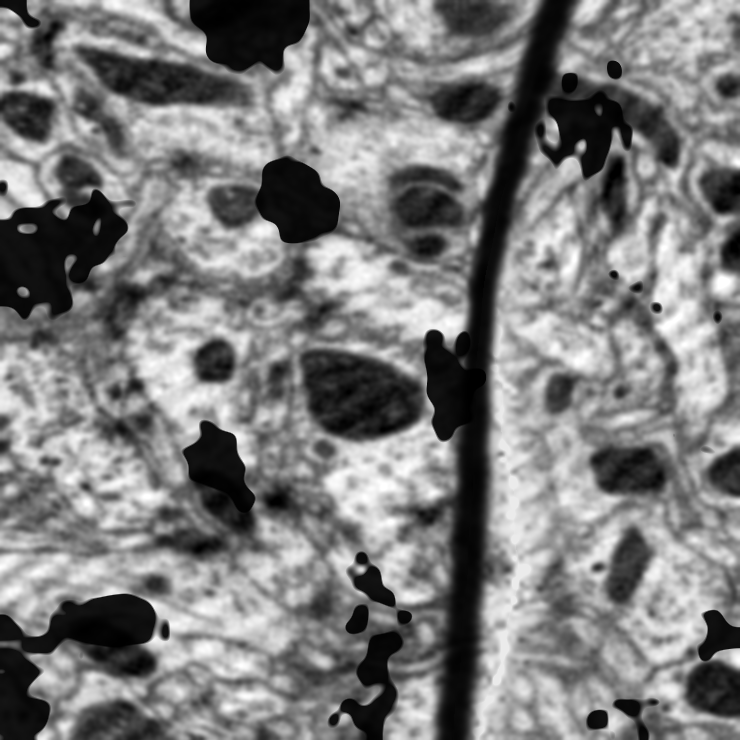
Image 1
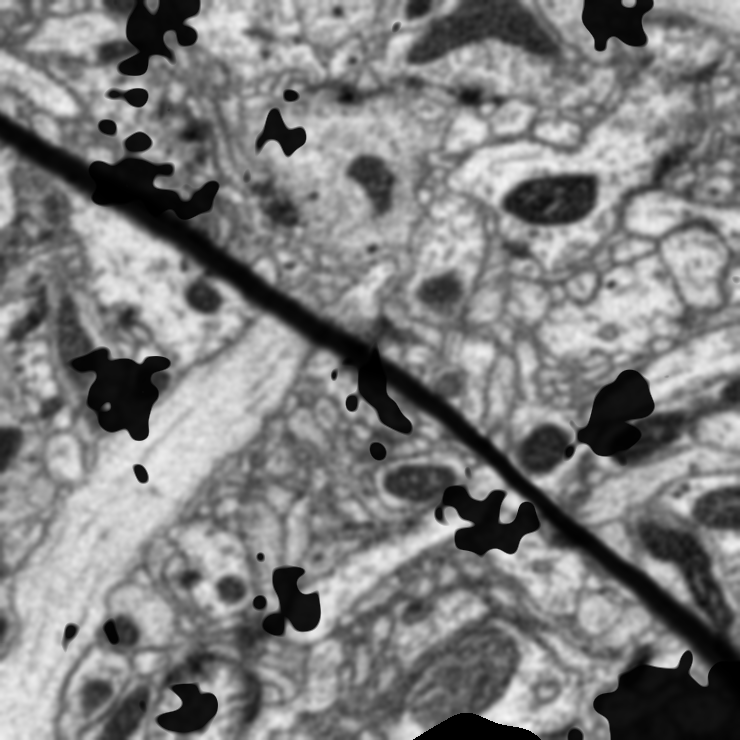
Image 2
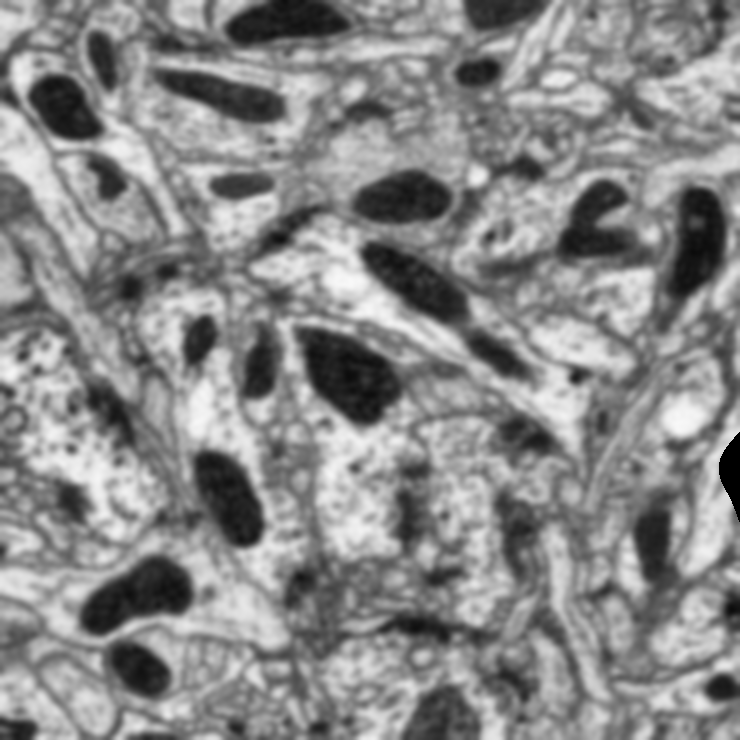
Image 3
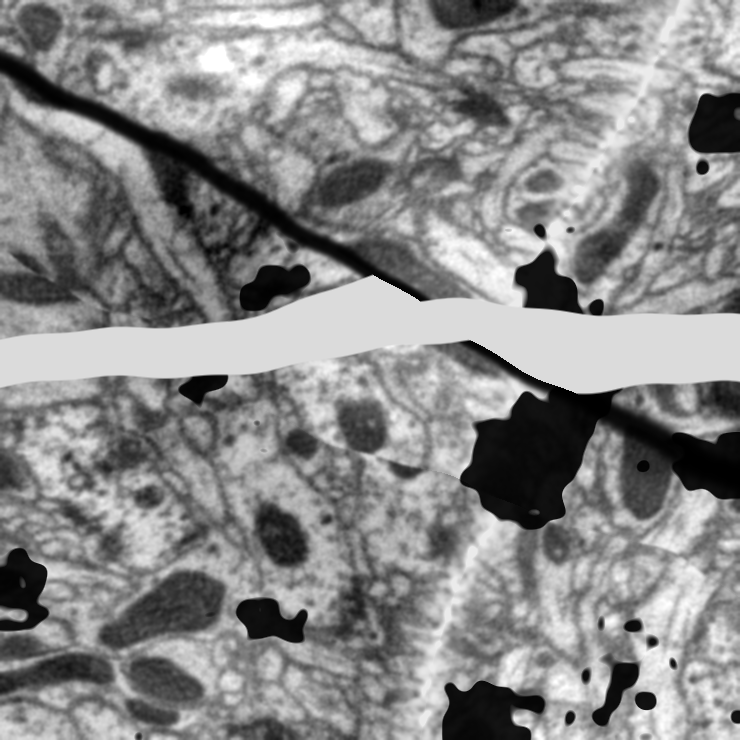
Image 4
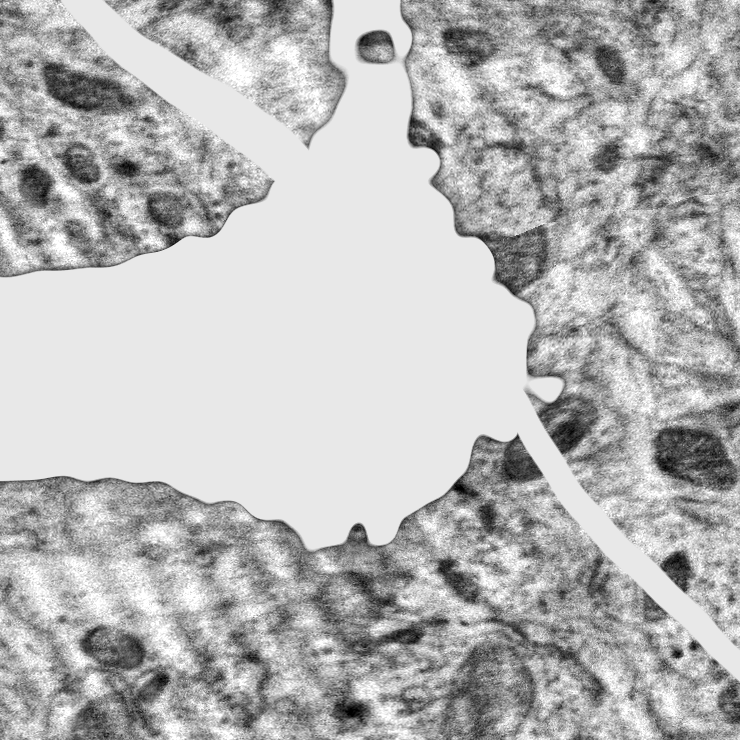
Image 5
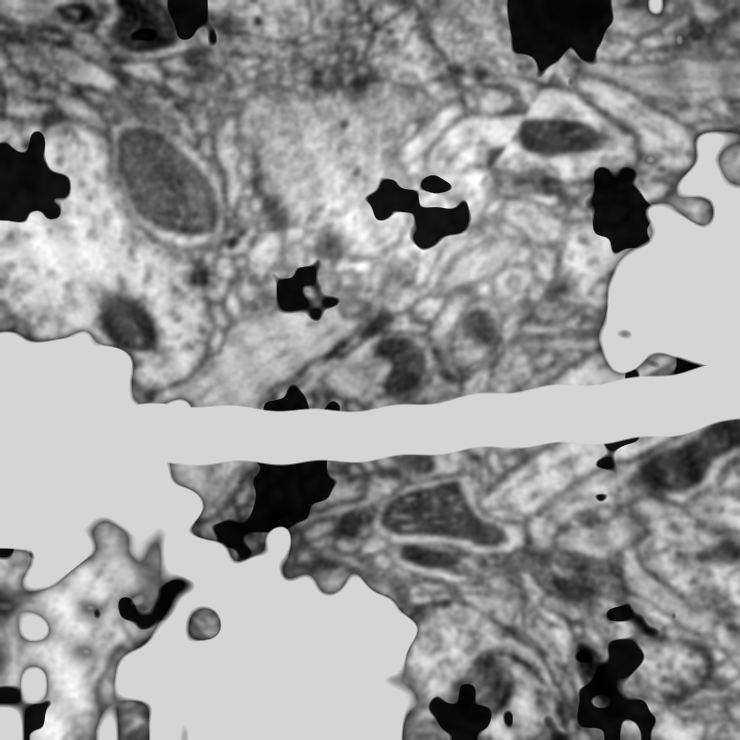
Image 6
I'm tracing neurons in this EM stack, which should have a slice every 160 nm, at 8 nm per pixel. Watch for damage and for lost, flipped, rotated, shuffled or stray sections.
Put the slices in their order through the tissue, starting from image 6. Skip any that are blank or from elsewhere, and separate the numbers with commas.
6, 2, 5, 1, 3, 4

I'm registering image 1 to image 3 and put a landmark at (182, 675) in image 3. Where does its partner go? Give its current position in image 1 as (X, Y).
(178, 669)

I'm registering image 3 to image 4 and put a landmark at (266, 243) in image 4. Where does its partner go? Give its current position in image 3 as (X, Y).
(282, 261)

